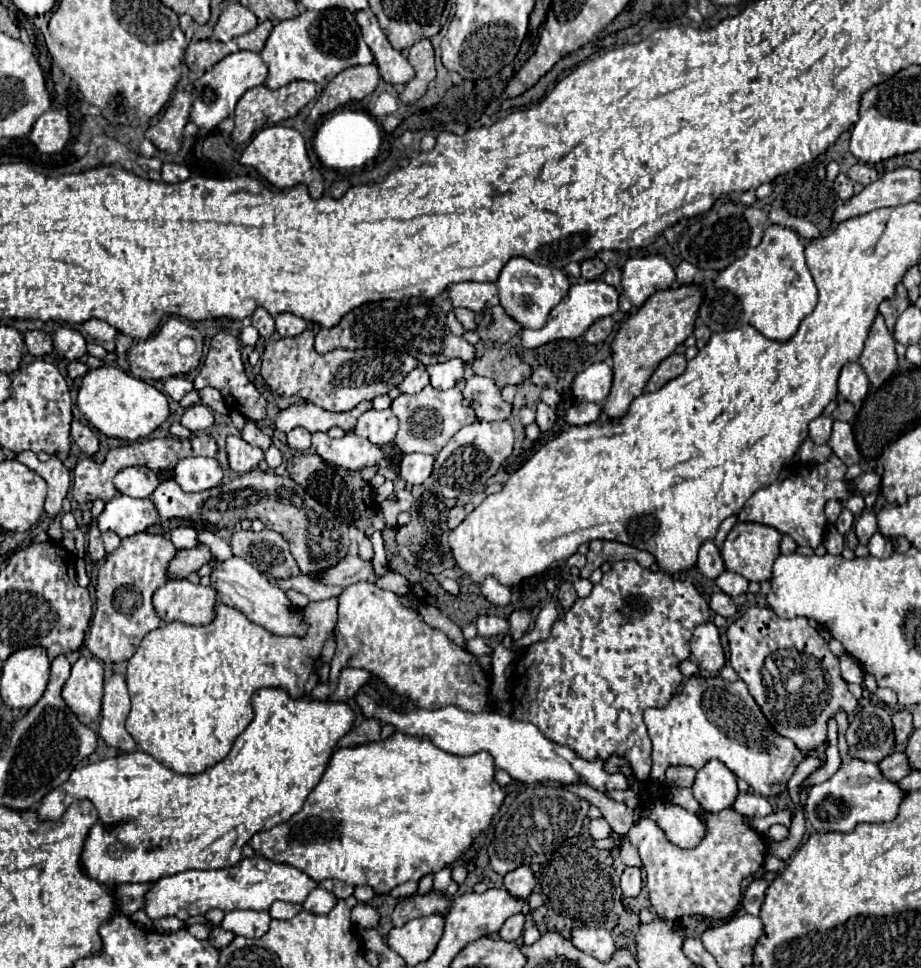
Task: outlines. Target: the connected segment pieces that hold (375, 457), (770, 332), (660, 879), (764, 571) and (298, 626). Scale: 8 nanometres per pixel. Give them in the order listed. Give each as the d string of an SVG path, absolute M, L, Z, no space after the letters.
M348 431L340 439L330 439L326 433L312 433L312 445L316 447L316 453L332 465L340 465L344 469L364 469L368 465L378 465L378 473L386 479L394 480L397 476L389 467L380 467L384 457L382 449L354 431Z
M768 225L764 237L758 247L748 251L742 259L736 259L730 267L726 267L714 281L704 285L704 303L698 311L698 317L710 331L732 331L740 325L752 325L764 337L772 341L788 341L798 331L798 325L804 317L808 317L818 303L818 291L814 279L808 271L804 259L804 241L796 235L796 231L782 225Z
M732 807L720 813L702 813L700 821L706 825L706 835L694 849L680 849L670 843L662 827L650 817L640 817L626 833L628 841L638 849L648 873L650 907L660 919L676 921L692 913L714 919L730 917L740 903L742 879L758 873L764 863L768 853L766 839Z
M736 523L722 545L722 559L728 571L742 575L748 581L766 581L772 577L772 563L780 555L782 533L762 523Z
M212 557L208 565L212 567L210 587L218 593L218 599L224 605L242 611L252 623L258 623L276 635L300 635L302 637L306 633L308 625L304 623L302 613L294 611L286 593L274 587L272 583L268 583L268 579L262 577L260 571L254 569L250 563L246 563L240 557L230 557L226 561L218 561L216 557Z

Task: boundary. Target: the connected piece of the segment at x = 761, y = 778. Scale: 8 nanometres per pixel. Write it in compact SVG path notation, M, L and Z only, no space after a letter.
M694 675L686 679L682 689L668 701L668 705L664 705L662 709L656 709L656 707L646 709L644 723L648 727L648 737L652 741L652 759L654 759L650 781L656 781L660 785L664 783L664 771L670 765L688 765L694 769L702 769L710 759L718 759L730 771L734 771L738 779L744 779L756 793L764 797L772 797L786 791L788 779L794 775L796 767L806 757L794 745L792 739L786 739L776 733L776 729L768 723L768 719L760 711L754 697L748 693L746 683L740 679L730 683L730 681L724 681L720 675L708 677L708 679Z

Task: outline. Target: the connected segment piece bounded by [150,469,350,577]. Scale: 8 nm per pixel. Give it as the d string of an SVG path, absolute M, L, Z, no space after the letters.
M252 469L226 485L218 485L198 493L184 493L174 479L162 481L158 489L150 495L160 519L192 519L204 521L214 527L234 529L236 521L242 519L260 519L266 529L280 533L290 543L290 553L296 559L300 571L308 577L324 571L324 567L332 567L348 553L348 527L336 519L324 505L312 499L298 483L294 483L288 475L276 475L272 471Z

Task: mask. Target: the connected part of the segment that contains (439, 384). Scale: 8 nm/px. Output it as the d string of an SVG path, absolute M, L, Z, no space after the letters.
M448 359L446 363L438 363L438 365L428 365L428 373L430 373L430 385L436 389L450 389L454 387L460 379L464 379L466 375L466 367L468 363L464 363L462 359Z

